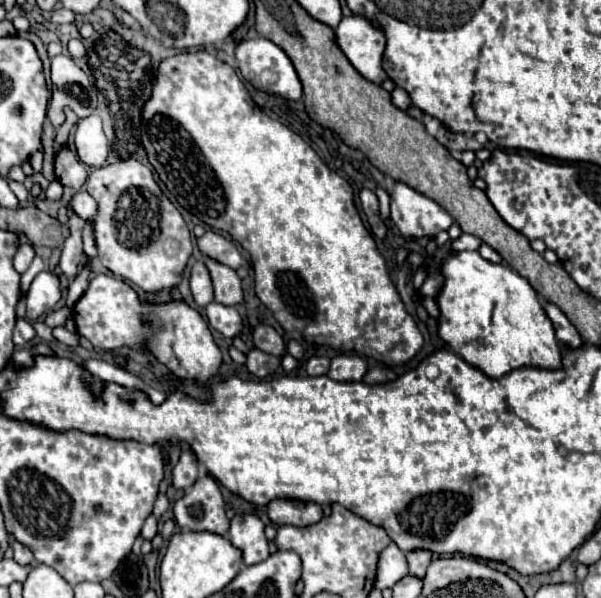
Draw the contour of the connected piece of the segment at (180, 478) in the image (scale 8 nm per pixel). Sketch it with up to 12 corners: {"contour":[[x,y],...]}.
{"contour":[[188,449],[172,469],[172,487],[186,489],[198,475],[196,457]]}

